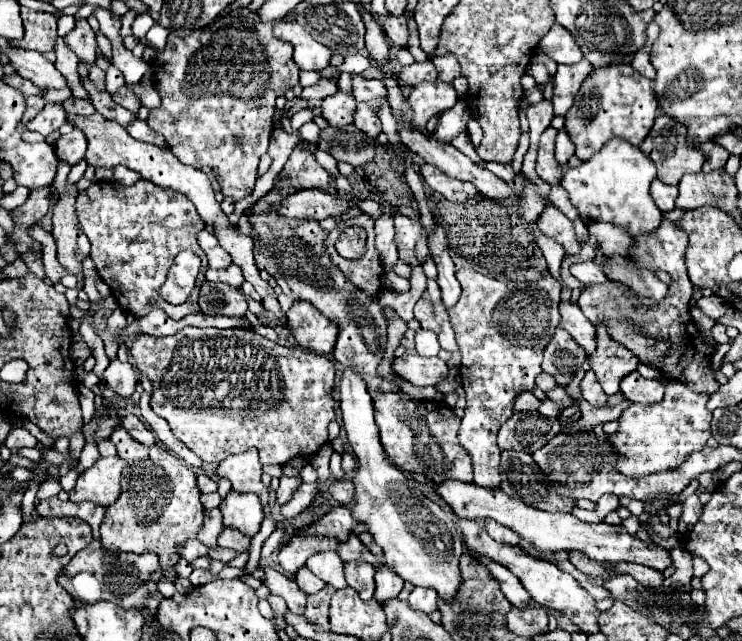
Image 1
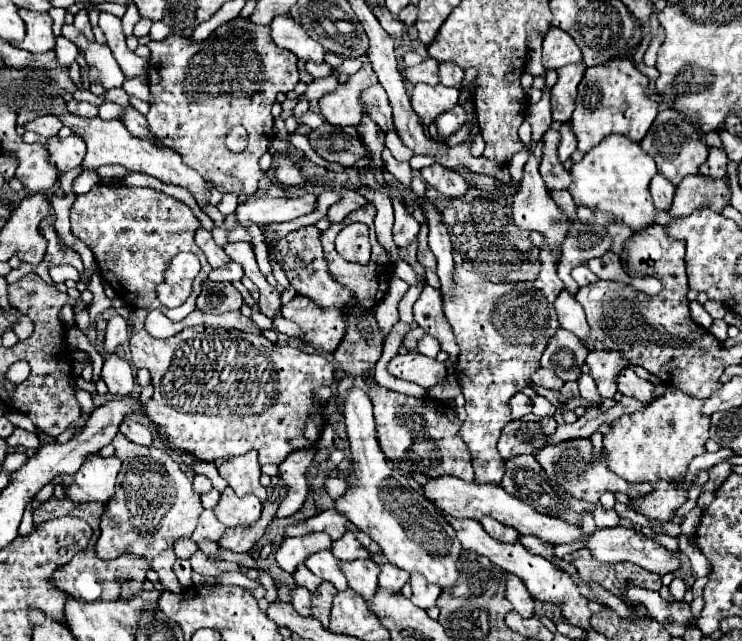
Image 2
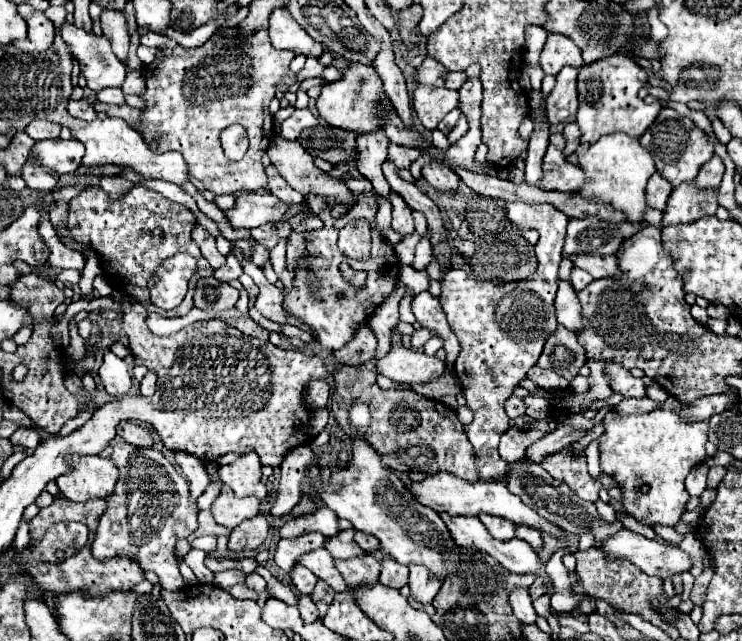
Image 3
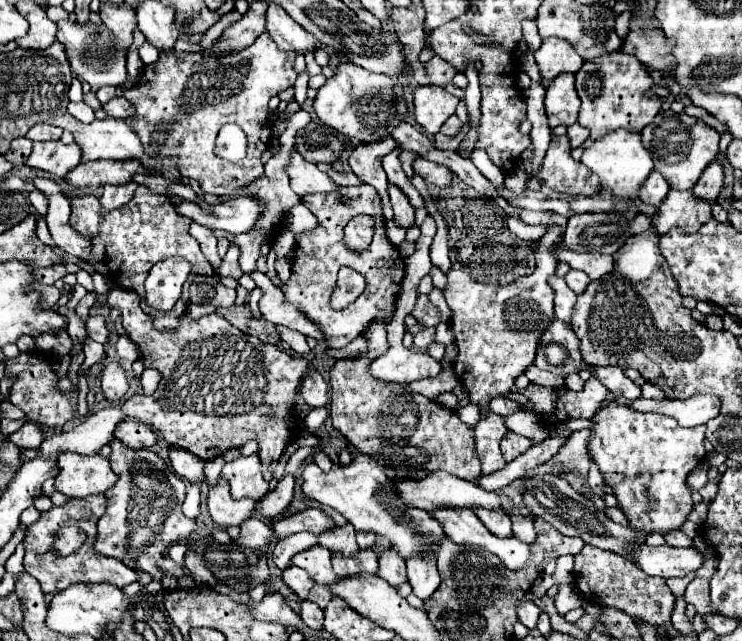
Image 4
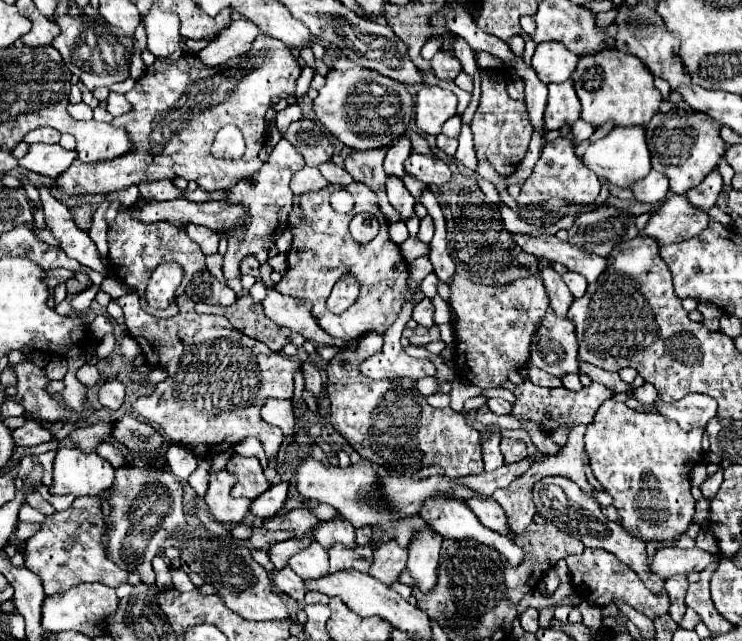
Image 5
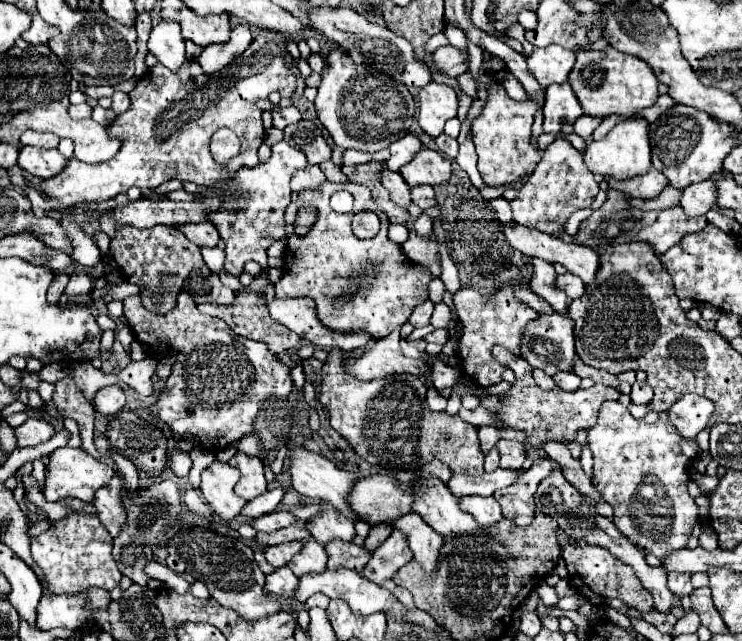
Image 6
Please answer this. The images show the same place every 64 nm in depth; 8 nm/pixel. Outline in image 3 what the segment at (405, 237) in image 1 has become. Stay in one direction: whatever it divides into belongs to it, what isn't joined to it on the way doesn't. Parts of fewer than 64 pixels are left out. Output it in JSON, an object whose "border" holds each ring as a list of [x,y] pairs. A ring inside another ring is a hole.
{"border":[[[390,192],[390,202],[392,202],[392,228],[404,236],[414,232],[414,218],[412,218],[412,210],[408,208],[408,204],[404,202],[404,198],[396,192]]]}

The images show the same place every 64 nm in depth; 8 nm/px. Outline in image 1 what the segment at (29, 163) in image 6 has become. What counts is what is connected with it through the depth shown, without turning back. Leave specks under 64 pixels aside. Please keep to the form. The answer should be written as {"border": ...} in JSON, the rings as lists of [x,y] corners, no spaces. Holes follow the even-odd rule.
{"border":[[[72,130],[70,134],[66,136],[60,136],[56,142],[54,142],[54,152],[56,152],[56,158],[74,166],[78,164],[84,154],[86,154],[86,138],[80,130]]]}

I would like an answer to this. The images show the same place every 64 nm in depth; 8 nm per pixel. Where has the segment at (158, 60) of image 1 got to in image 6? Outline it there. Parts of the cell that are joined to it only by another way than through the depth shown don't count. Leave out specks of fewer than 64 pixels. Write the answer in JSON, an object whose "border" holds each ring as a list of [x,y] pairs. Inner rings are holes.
{"border":[[[258,36],[248,50],[236,58],[232,64],[228,64],[226,68],[222,68],[220,72],[208,76],[202,72],[200,64],[196,60],[186,60],[184,66],[174,74],[168,68],[164,68],[162,64],[156,64],[154,68],[148,70],[148,74],[144,78],[140,78],[140,82],[136,84],[136,88],[130,92],[130,108],[128,112],[120,114],[110,126],[108,126],[108,134],[110,136],[118,136],[120,140],[120,152],[108,160],[108,162],[100,162],[100,164],[80,164],[76,162],[76,158],[68,158],[68,164],[64,166],[64,170],[48,180],[42,180],[40,190],[44,196],[48,196],[50,200],[54,200],[54,208],[56,210],[68,210],[68,208],[78,208],[78,206],[86,206],[90,202],[102,202],[102,200],[110,200],[120,192],[126,192],[132,186],[138,188],[156,188],[168,180],[184,180],[184,182],[194,182],[196,186],[212,186],[218,180],[222,180],[224,174],[236,174],[238,168],[248,166],[254,168],[260,160],[258,160],[258,148],[264,142],[264,128],[262,128],[262,112],[254,106],[254,98],[268,98],[270,92],[280,92],[282,96],[294,96],[296,90],[296,70],[292,66],[286,64],[286,58],[282,54],[282,50],[278,48],[276,42],[268,40],[266,36]],[[218,128],[230,128],[238,134],[240,138],[240,154],[236,158],[232,158],[224,168],[220,168],[210,154],[210,136],[218,130]]]}

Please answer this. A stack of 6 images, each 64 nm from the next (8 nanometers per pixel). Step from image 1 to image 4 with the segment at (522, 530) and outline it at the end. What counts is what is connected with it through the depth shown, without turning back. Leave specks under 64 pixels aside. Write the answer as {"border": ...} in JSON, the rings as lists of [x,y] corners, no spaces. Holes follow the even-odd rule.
{"border":[[[432,472],[428,478],[422,480],[400,480],[396,482],[396,490],[400,492],[400,498],[404,500],[404,504],[412,504],[414,508],[432,512],[436,508],[474,508],[474,506],[482,506],[482,508],[490,508],[490,510],[498,510],[500,506],[500,498],[496,492],[486,492],[480,486],[476,486],[474,482],[450,476],[448,472]],[[668,544],[652,548],[652,546],[634,546],[632,556],[636,566],[644,570],[648,576],[668,578],[684,578],[690,572],[696,572],[704,564],[704,554],[696,548],[672,548]]]}

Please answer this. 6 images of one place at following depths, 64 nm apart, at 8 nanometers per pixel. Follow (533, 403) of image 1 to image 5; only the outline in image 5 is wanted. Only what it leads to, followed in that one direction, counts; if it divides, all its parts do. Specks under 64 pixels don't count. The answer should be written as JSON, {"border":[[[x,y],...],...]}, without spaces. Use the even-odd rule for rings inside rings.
{"border":[[[488,398],[486,400],[486,406],[494,412],[494,414],[508,414],[508,410],[512,408],[510,402],[502,400],[502,398]]]}

